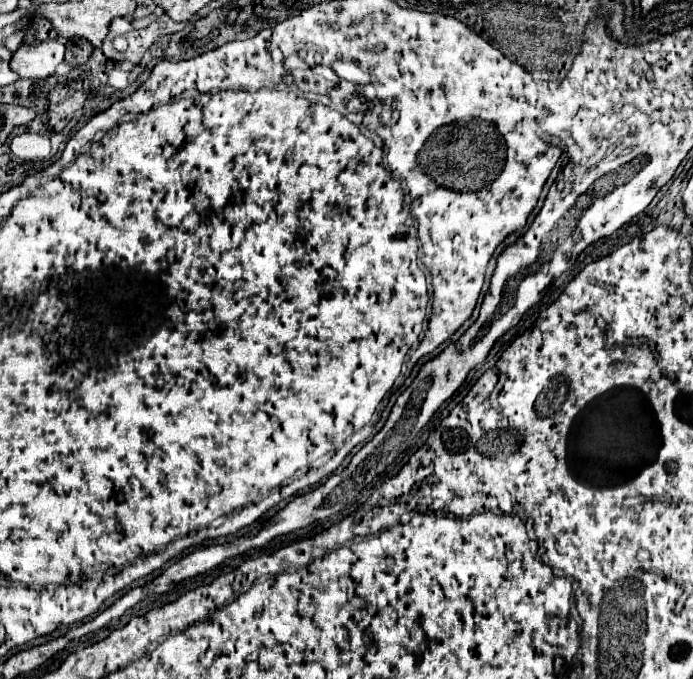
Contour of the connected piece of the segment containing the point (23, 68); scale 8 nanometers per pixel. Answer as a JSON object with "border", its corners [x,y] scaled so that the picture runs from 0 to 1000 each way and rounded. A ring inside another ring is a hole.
{"border":[[[75,57],[55,66],[32,66],[14,96],[32,116],[69,116],[89,90],[92,66]]]}

